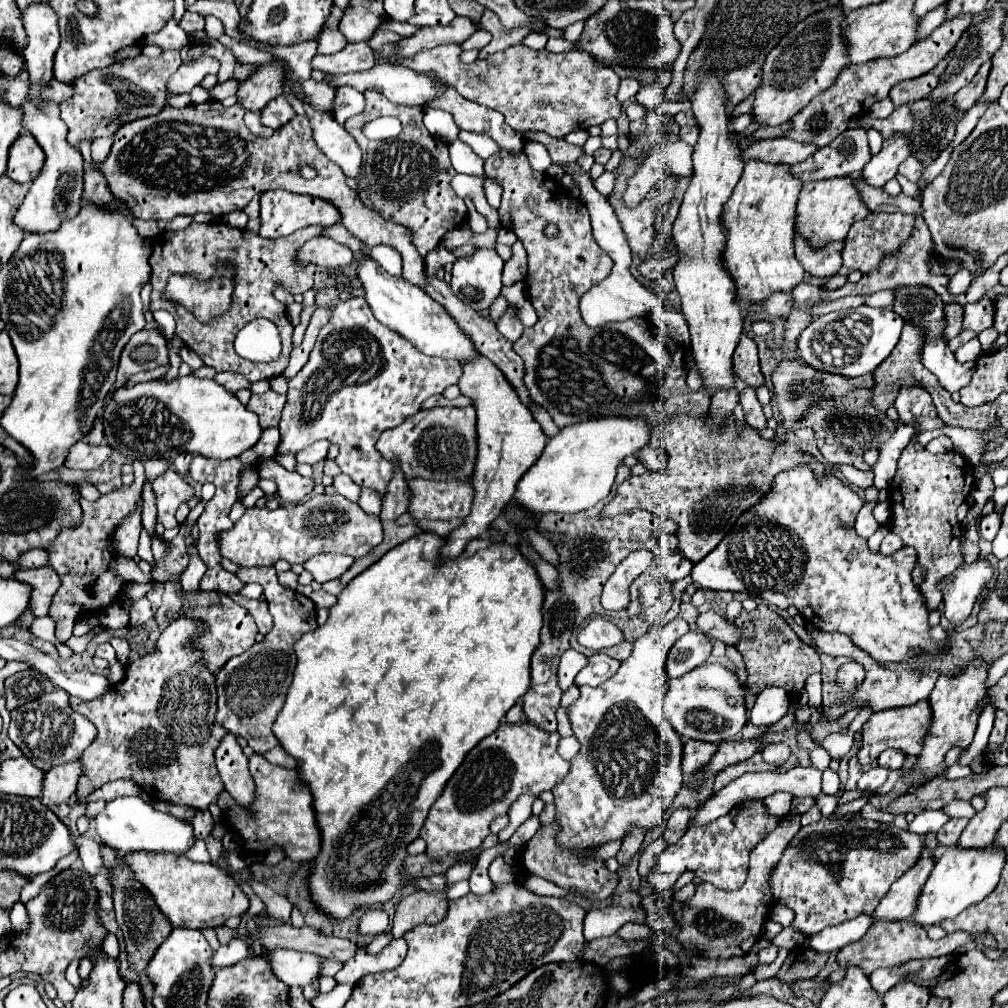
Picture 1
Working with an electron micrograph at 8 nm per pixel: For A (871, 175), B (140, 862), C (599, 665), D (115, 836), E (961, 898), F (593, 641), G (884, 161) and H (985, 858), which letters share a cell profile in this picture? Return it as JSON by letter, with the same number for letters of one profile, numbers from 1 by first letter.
{"A":1,"B":2,"C":3,"D":4,"E":5,"F":6,"G":1,"H":5}

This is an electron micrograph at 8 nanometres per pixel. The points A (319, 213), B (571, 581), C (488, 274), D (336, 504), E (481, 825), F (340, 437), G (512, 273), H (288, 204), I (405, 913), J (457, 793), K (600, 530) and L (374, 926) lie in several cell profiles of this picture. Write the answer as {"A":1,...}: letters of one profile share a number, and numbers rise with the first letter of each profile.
{"A":1,"B":2,"C":3,"D":4,"E":5,"F":6,"G":7,"H":1,"I":8,"J":5,"K":2,"L":9}

